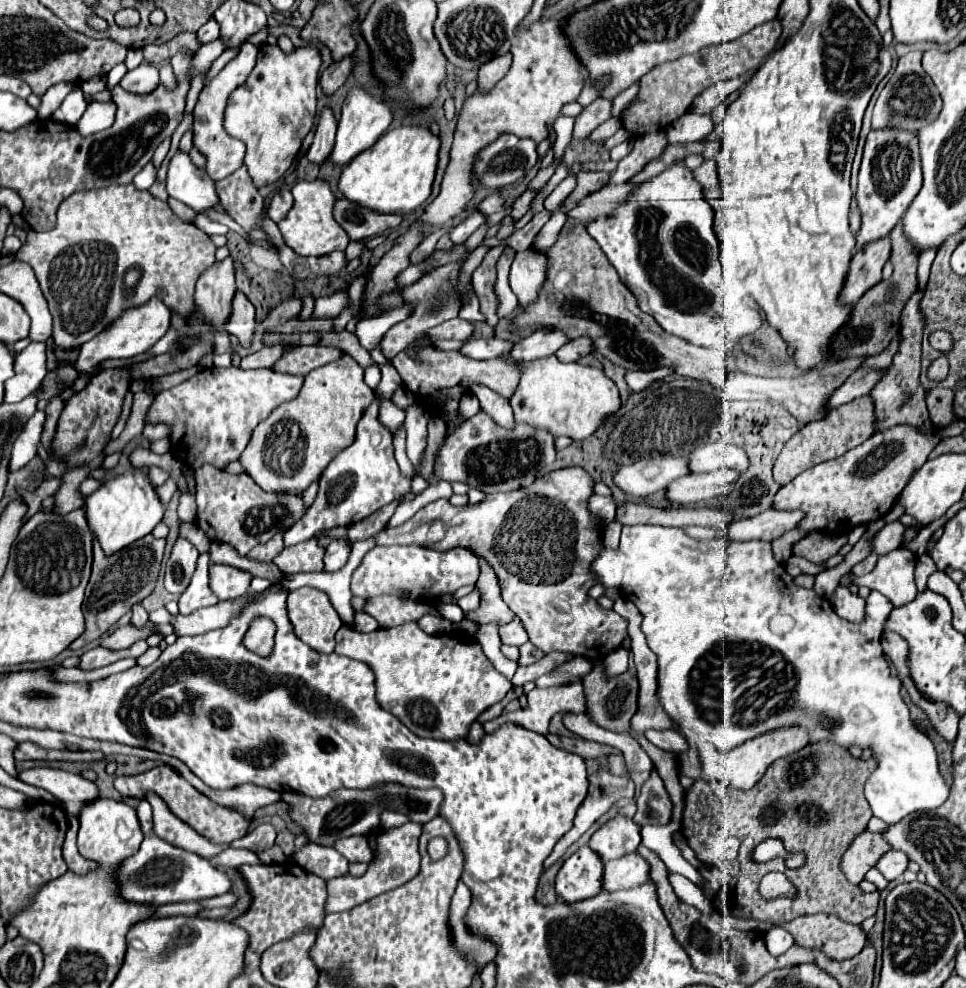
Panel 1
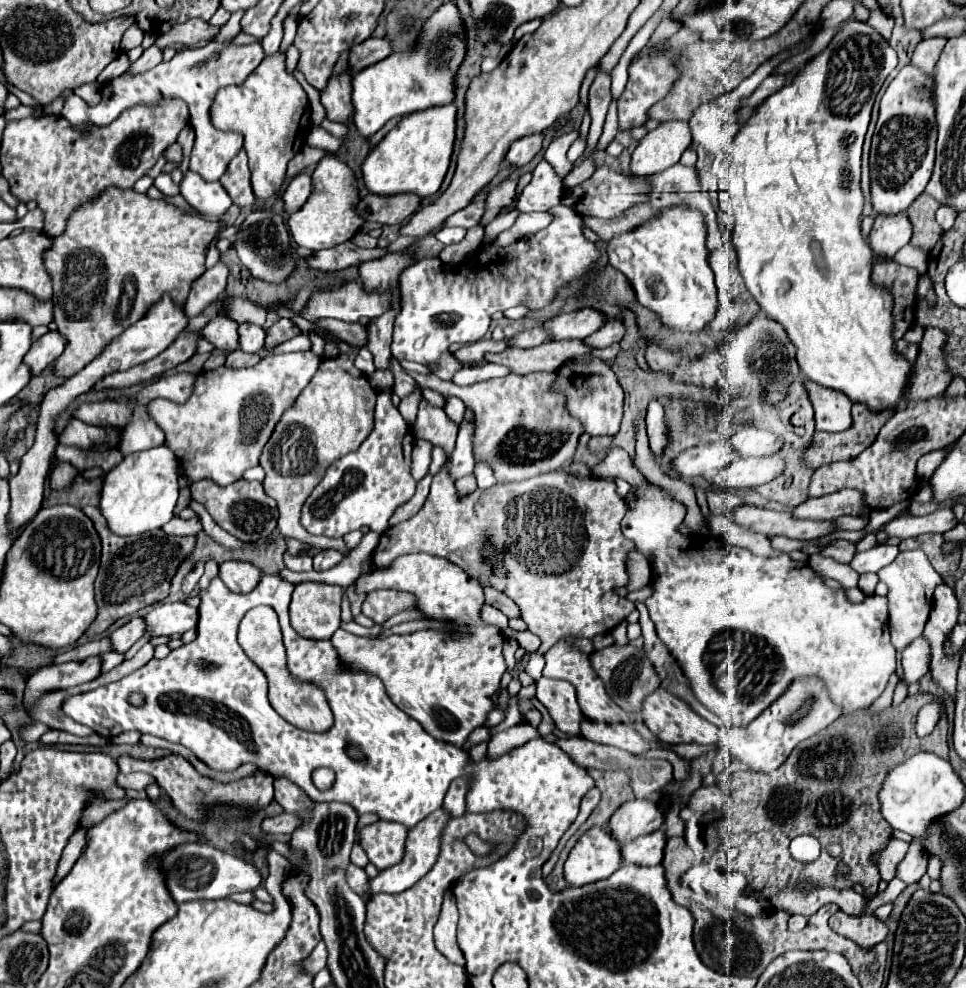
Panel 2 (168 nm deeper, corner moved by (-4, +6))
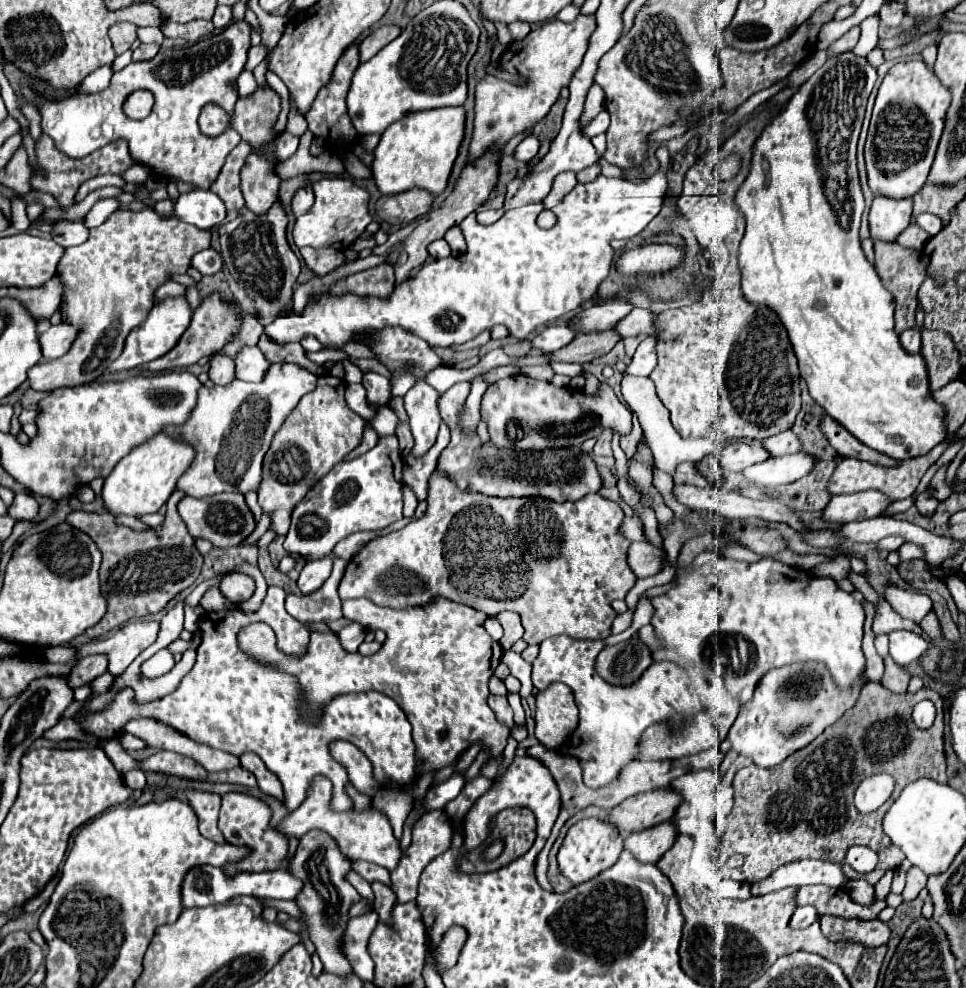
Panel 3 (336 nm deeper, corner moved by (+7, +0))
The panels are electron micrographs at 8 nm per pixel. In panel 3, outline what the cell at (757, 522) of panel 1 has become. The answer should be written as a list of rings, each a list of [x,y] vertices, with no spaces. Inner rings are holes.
[[[875,490],[857,492],[849,496],[833,496],[829,506],[823,510],[825,518],[831,522],[855,522],[883,516],[889,508],[891,500]]]

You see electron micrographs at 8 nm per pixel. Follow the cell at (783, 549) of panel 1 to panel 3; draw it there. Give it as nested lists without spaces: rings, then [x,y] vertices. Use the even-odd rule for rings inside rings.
[[[912,495],[904,500],[895,501],[889,505],[887,512],[883,516],[892,516],[904,512],[915,504],[915,500],[916,498]]]

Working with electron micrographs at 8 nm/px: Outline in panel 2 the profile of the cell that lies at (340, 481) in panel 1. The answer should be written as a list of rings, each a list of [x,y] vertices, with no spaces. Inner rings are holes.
[[[380,390],[374,430],[362,442],[356,452],[338,458],[328,470],[322,482],[314,488],[302,508],[300,524],[310,534],[322,534],[340,538],[362,526],[382,534],[388,528],[388,518],[392,512],[410,500],[416,490],[416,480],[410,474],[410,450],[414,444],[414,434],[400,416],[398,408],[392,404],[392,390]],[[404,438],[406,438],[406,460],[404,460]]]

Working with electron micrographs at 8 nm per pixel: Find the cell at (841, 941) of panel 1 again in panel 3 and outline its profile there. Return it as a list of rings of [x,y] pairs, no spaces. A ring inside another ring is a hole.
[[[821,916],[821,930],[829,940],[857,940],[867,946],[883,946],[891,934],[881,920],[841,920],[835,916]]]

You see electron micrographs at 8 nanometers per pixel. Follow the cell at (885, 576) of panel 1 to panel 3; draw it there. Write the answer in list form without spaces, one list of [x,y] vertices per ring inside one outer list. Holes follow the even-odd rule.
[[[891,584],[887,586],[885,598],[895,612],[899,612],[903,618],[909,618],[913,622],[921,622],[921,618],[925,618],[931,610],[931,600],[927,596],[907,592],[907,590],[891,586]]]

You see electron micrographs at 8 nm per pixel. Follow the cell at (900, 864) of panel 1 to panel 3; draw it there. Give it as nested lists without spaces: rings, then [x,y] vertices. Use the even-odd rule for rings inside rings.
[[[911,868],[907,872],[907,884],[905,884],[905,890],[903,890],[903,898],[905,900],[915,900],[919,896],[919,892],[925,888],[927,884],[927,876],[919,870],[919,868]]]

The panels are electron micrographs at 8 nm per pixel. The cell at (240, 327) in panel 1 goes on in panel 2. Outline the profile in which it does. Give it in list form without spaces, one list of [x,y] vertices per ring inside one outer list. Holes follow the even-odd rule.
[[[240,324],[238,326],[238,336],[240,336],[240,350],[254,354],[256,350],[260,350],[264,346],[264,338],[266,338],[266,330],[262,326],[256,324]]]

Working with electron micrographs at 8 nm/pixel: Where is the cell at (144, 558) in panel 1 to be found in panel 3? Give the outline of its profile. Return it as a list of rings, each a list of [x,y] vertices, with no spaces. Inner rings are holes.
[[[175,490],[167,504],[167,514],[161,526],[149,528],[145,532],[137,532],[133,528],[117,526],[111,514],[89,514],[89,512],[71,512],[67,522],[85,534],[89,534],[97,548],[103,554],[101,564],[101,588],[107,596],[109,610],[107,616],[85,634],[93,638],[105,636],[109,630],[123,626],[129,618],[139,618],[145,614],[161,612],[169,600],[173,600],[179,592],[189,588],[201,572],[203,554],[195,548],[195,540],[189,536],[183,520],[179,520],[177,504],[185,494]]]

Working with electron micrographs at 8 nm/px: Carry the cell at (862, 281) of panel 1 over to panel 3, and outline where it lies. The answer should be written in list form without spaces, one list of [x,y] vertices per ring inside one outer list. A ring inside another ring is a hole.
[[[877,194],[871,212],[869,212],[869,228],[873,240],[887,240],[893,242],[897,236],[911,224],[913,212],[913,198],[887,198]]]

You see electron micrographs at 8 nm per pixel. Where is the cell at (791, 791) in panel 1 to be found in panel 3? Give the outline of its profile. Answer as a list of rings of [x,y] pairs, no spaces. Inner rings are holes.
[[[867,682],[857,704],[835,724],[827,726],[811,744],[791,754],[779,766],[759,768],[751,764],[735,774],[735,806],[721,832],[719,862],[727,862],[729,856],[741,854],[745,864],[741,870],[731,870],[729,876],[739,882],[755,884],[793,860],[813,856],[835,856],[835,860],[843,860],[847,850],[859,844],[879,854],[877,868],[869,874],[859,874],[859,878],[875,884],[887,870],[897,870],[905,856],[883,832],[883,816],[891,808],[891,802],[885,802],[871,814],[861,814],[853,804],[857,786],[871,774],[887,772],[897,778],[897,790],[893,794],[893,798],[897,798],[905,784],[919,778],[947,784],[945,768],[943,698],[929,688],[921,688],[913,694],[893,694],[883,688],[881,682]],[[921,700],[931,700],[937,708],[935,722],[927,730],[919,730],[911,718],[913,706]],[[821,772],[827,774],[827,784],[821,782]]]

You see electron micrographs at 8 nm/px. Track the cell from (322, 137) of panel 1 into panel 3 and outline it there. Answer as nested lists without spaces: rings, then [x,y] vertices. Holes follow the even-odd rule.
[[[331,176],[323,178],[313,184],[315,190],[315,204],[313,208],[299,216],[293,228],[293,240],[299,248],[313,246],[313,248],[325,248],[325,246],[337,246],[341,250],[347,250],[359,234],[371,224],[369,214],[369,192],[357,184],[353,184],[345,176]]]

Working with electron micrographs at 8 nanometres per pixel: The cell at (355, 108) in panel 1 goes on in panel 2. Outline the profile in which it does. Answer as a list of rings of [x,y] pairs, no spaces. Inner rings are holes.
[[[442,4],[438,12],[420,30],[418,46],[410,52],[390,54],[386,60],[356,72],[352,78],[352,122],[362,138],[376,134],[390,118],[406,116],[418,110],[426,110],[438,104],[450,104],[454,100],[454,74],[464,58],[464,30],[458,8],[454,4]],[[446,66],[446,68],[444,68]],[[444,70],[444,80],[442,80]],[[444,82],[444,84],[442,84]],[[442,88],[446,96],[442,100]]]

